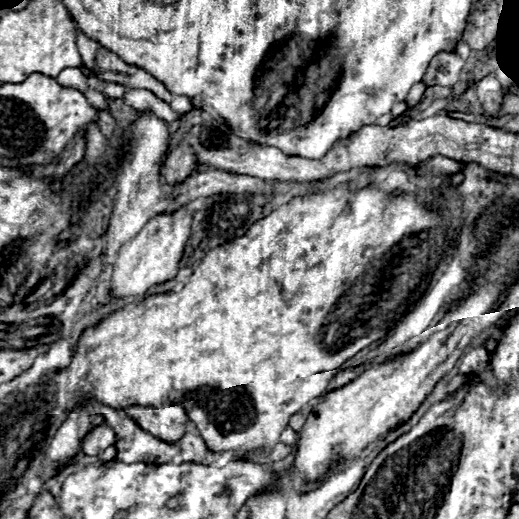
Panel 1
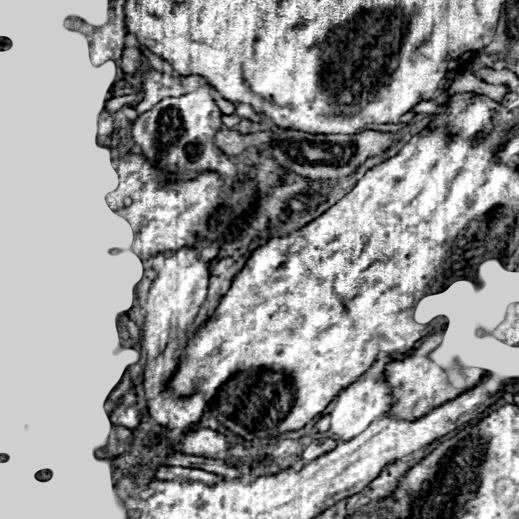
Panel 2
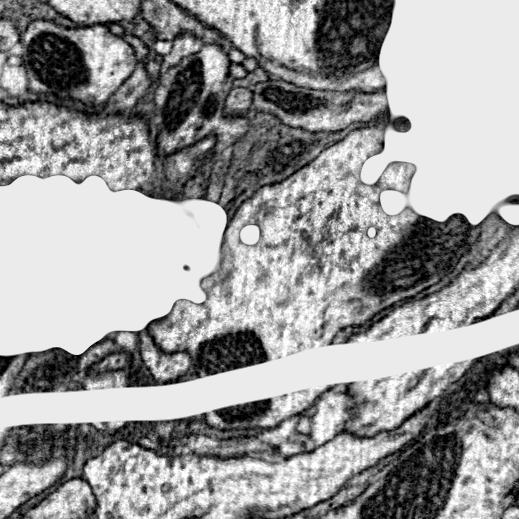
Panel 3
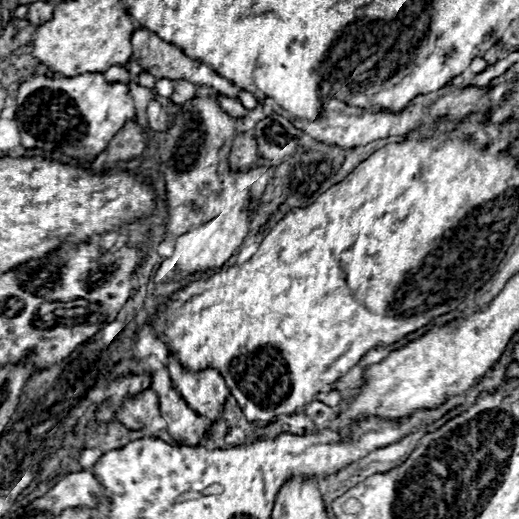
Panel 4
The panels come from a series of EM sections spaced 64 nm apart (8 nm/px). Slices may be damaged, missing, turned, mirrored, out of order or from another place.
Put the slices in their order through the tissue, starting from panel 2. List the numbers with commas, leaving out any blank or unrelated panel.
2, 3, 4, 1

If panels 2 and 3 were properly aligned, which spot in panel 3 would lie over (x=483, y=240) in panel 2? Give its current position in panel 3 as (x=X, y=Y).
(x=448, y=231)

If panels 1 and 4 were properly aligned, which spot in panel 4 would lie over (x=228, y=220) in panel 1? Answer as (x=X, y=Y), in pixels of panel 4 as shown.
(x=302, y=189)

